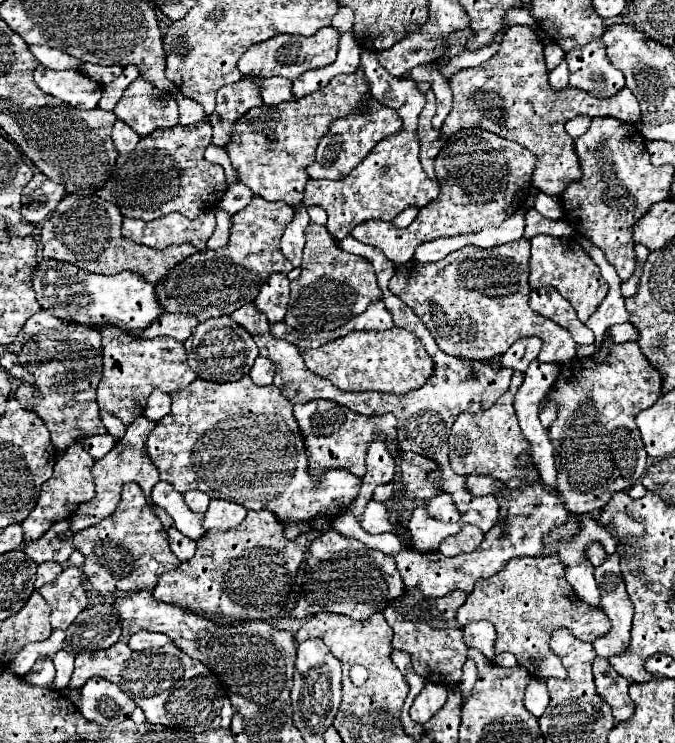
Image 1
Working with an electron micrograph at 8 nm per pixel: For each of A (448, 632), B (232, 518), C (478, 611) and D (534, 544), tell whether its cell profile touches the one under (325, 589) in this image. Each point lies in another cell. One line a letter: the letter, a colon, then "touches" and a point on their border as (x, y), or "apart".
A: touches (392, 599)
B: apart
C: apart
D: touches (374, 549)

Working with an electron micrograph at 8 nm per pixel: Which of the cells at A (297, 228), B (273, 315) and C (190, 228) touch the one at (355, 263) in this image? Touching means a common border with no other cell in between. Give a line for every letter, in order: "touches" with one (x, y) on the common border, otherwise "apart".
A: touches (304, 244)
B: touches (288, 300)
C: apart

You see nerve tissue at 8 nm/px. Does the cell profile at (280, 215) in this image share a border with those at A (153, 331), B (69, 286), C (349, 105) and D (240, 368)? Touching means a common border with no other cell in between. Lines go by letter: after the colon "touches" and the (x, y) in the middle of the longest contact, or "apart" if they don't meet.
A: touches (185, 312)
B: touches (159, 299)
C: touches (274, 200)
D: touches (214, 317)

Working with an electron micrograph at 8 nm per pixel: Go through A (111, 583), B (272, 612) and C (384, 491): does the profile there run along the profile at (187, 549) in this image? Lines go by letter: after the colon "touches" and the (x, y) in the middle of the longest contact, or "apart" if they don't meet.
A: touches (166, 533)
B: touches (193, 553)
C: apart

